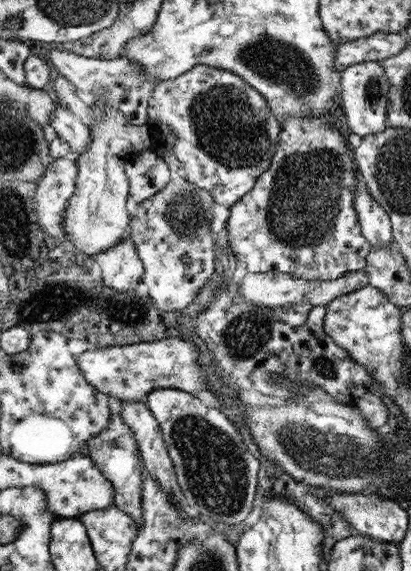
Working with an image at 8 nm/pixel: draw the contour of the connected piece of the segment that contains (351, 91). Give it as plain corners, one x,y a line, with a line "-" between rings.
367,61
345,67
341,72
340,87
342,88
341,105
351,133
364,138
380,134
382,130
390,127
388,120
391,85
382,63

